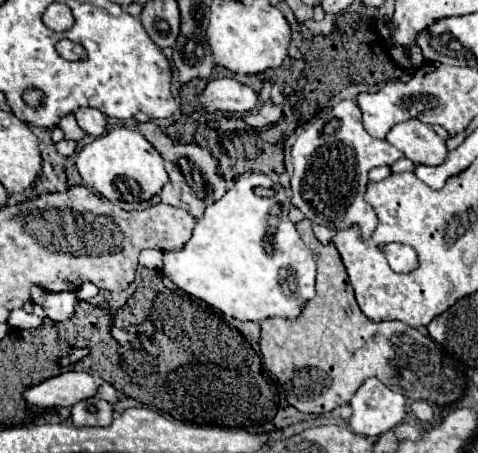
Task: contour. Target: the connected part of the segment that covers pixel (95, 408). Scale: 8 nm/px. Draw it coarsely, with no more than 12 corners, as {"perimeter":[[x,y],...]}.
{"perimeter":[[94,396],[72,406],[74,426],[110,426],[112,404]]}

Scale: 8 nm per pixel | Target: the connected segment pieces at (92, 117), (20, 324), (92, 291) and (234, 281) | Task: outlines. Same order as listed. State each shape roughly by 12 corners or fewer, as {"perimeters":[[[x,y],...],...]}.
{"perimeters":[[[78,108],[78,126],[90,136],[106,130],[106,118],[96,108]],[[16,308],[8,316],[14,328],[38,328],[42,318]],[[92,282],[76,290],[78,300],[90,302],[98,294],[98,286]],[[242,174],[162,272],[242,322],[296,320],[316,262]]]}

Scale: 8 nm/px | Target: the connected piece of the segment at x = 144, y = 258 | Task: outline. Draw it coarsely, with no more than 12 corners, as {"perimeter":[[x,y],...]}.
{"perimeter":[[154,248],[140,252],[140,266],[162,268],[162,252]]}

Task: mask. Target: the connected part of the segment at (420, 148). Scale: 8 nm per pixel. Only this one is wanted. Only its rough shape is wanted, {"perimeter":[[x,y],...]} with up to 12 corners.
{"perimeter":[[416,118],[396,124],[386,140],[414,164],[438,166],[444,140]]}

